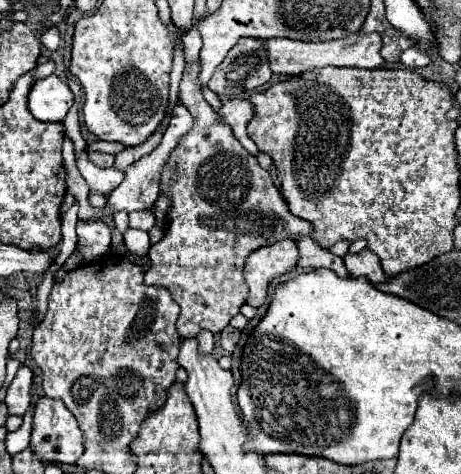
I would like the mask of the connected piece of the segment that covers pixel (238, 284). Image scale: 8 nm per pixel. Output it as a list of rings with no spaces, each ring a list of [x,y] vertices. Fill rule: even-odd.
[[[196,60],[194,64],[186,64],[182,72],[178,100],[190,110],[194,124],[172,150],[166,166],[162,166],[160,192],[172,200],[172,212],[164,228],[164,238],[150,248],[152,266],[146,270],[146,284],[168,288],[174,302],[180,306],[180,316],[176,322],[176,330],[180,336],[196,336],[202,328],[218,334],[224,330],[224,326],[230,324],[230,320],[240,312],[240,306],[248,298],[248,286],[244,282],[242,270],[246,258],[256,248],[276,244],[280,240],[296,242],[298,236],[312,234],[310,222],[296,218],[288,212],[280,190],[270,178],[270,172],[258,164],[256,156],[248,154],[244,146],[240,146],[228,126],[216,122],[212,106],[204,100],[200,92],[200,82],[196,82],[196,74],[200,74],[200,60]]]

